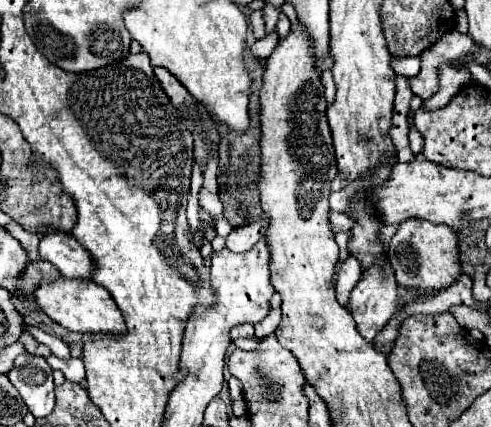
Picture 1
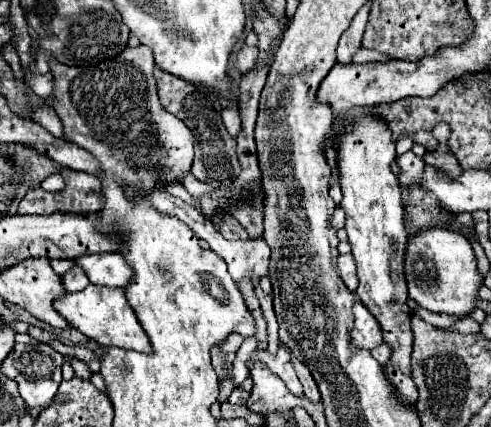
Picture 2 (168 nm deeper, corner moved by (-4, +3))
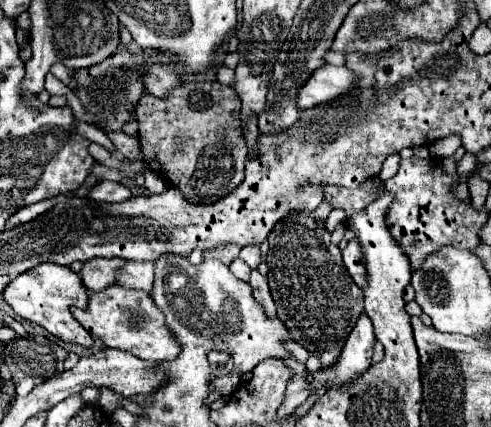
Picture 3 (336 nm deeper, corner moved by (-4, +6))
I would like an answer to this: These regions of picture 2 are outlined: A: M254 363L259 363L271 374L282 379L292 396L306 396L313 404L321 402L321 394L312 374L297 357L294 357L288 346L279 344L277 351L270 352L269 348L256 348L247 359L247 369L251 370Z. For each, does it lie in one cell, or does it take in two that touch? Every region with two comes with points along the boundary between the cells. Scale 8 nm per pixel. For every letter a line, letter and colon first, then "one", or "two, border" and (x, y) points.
A: two, border (293, 356), (290, 359), (291, 363), (304, 395)

